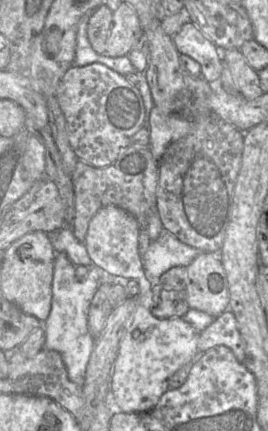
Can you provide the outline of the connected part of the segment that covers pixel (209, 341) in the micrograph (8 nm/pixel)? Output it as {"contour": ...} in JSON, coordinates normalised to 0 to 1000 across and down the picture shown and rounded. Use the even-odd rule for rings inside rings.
{"contour":[[[840,719],[757,768],[743,770],[735,812],[761,819],[810,800],[858,807],[881,833],[910,842],[914,794],[888,763],[888,749],[862,719]]]}

